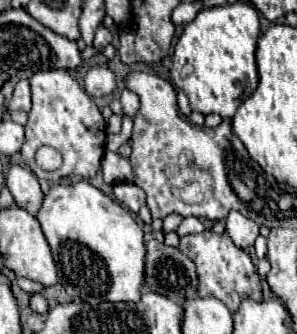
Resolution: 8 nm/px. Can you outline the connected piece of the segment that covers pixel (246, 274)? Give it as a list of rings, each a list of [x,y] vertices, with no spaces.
[[[203,231],[199,235],[185,235],[181,237],[179,249],[193,259],[195,267],[197,267],[197,279],[199,279],[199,287],[197,287],[197,295],[199,297],[217,297],[221,299],[231,313],[235,313],[239,309],[239,303],[249,297],[255,301],[263,299],[263,289],[261,289],[261,277],[255,271],[255,265],[251,261],[251,257],[233,245],[233,241],[229,239],[229,235],[221,233],[211,233],[211,231]]]

